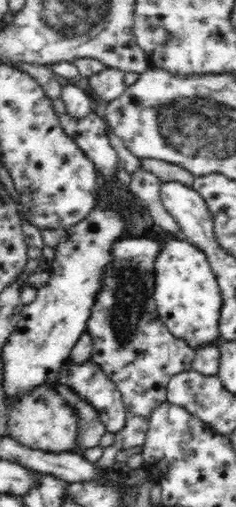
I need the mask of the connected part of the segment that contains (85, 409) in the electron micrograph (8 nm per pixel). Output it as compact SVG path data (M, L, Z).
M54 383L54 390L66 400L66 405L73 406L79 416L79 434L74 447L85 452L100 445L100 440L108 432L100 421L98 411L88 402L82 400L67 384Z

